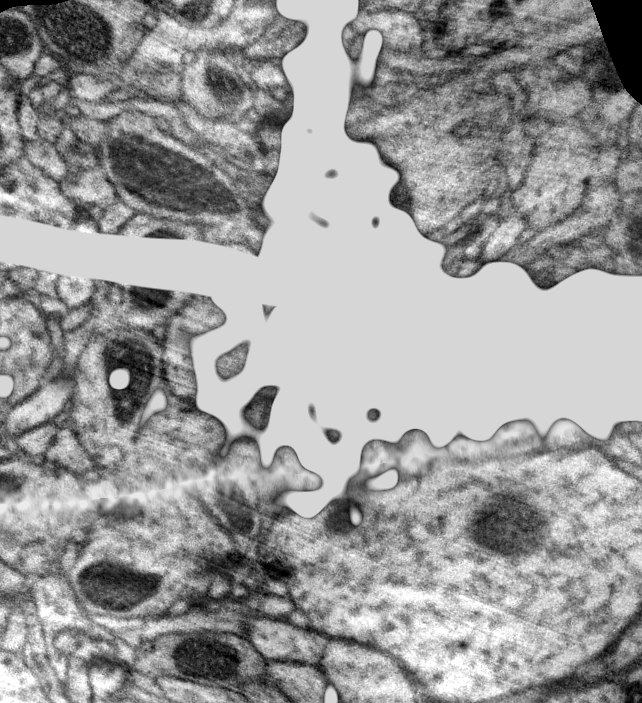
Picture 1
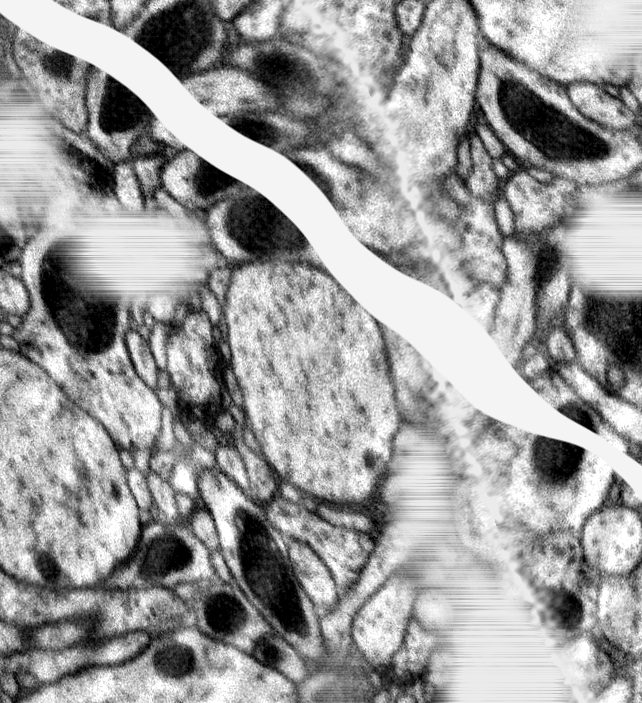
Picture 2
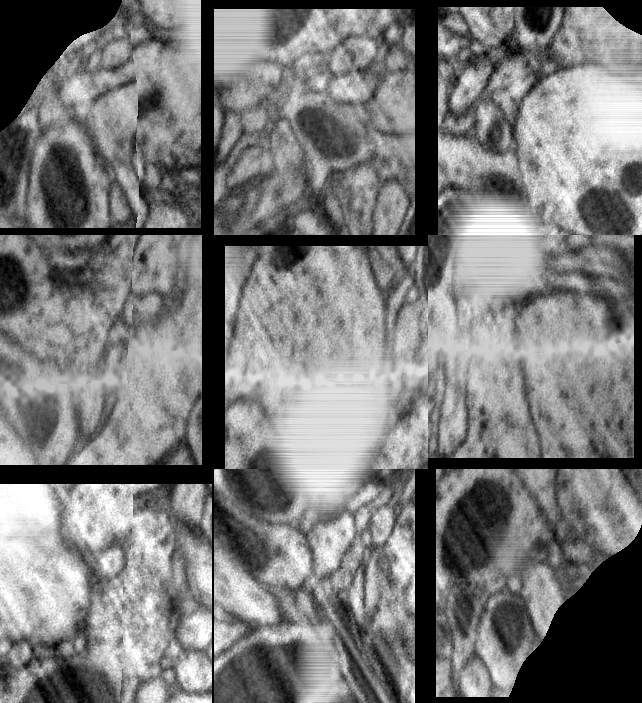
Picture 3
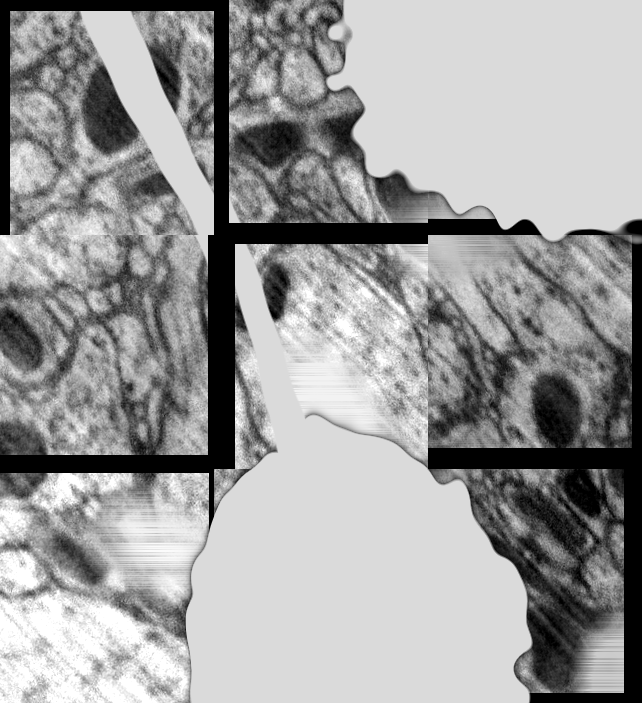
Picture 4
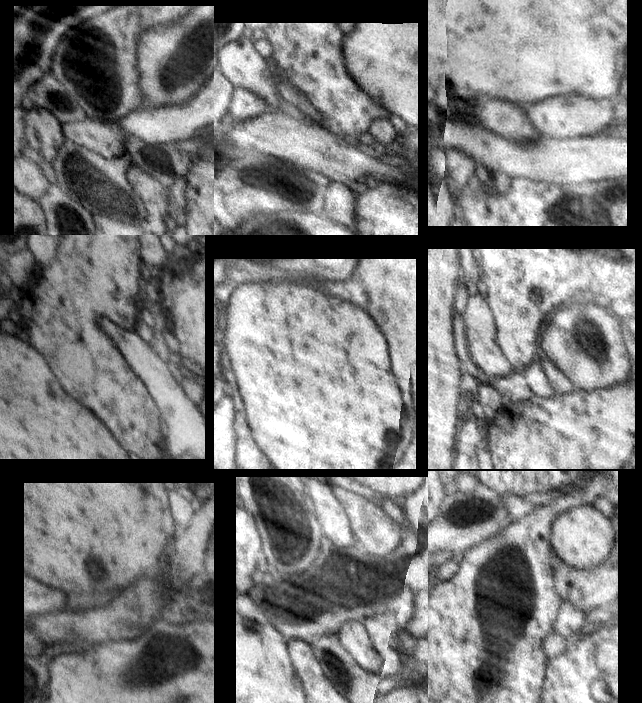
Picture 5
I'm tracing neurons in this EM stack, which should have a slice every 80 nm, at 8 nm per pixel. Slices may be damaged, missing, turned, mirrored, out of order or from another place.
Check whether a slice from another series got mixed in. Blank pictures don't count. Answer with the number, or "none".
1

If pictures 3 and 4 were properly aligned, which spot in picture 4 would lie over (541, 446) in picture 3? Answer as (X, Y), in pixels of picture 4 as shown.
(576, 301)

